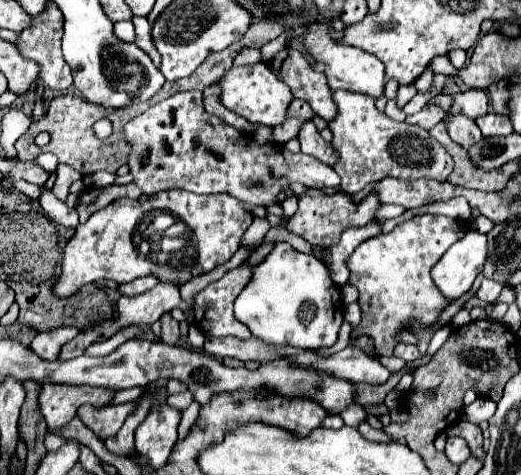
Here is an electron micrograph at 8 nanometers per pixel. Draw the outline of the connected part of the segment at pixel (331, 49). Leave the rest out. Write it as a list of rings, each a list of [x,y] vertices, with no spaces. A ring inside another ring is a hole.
[[[311,24],[309,30],[305,32],[305,48],[309,54],[325,64],[325,74],[329,80],[331,90],[349,90],[349,92],[359,92],[367,94],[373,100],[383,96],[385,90],[385,66],[371,56],[369,52],[353,46],[341,46],[337,40],[331,38],[329,34],[329,24]]]

